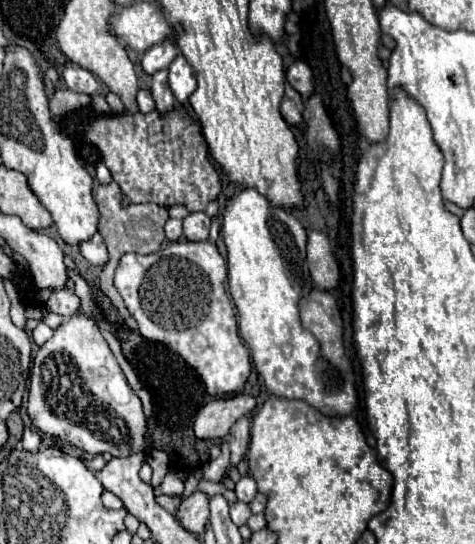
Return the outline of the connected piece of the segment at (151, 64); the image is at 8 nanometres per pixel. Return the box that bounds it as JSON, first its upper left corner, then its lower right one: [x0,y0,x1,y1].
[141,40,177,74]

